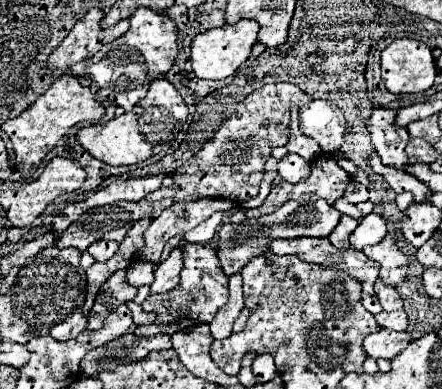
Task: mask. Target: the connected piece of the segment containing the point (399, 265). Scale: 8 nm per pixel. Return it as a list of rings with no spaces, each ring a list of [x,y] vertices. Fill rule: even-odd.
[[[390,234],[376,246],[366,246],[362,252],[380,264],[380,276],[382,276],[384,284],[398,286],[398,284],[406,282],[406,278],[422,280],[422,270],[424,270],[422,264],[418,264],[416,258],[414,260],[408,258],[398,248],[396,238],[392,238]]]

